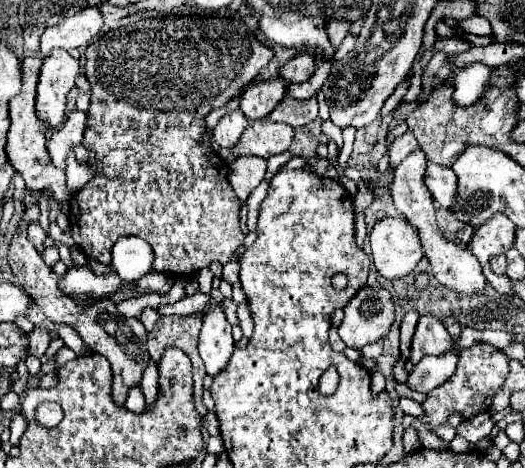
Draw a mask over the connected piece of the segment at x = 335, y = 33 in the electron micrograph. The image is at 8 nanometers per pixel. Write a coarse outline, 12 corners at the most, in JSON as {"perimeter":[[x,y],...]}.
{"perimeter":[[339,21],[327,23],[327,35],[335,51],[351,25]]}

